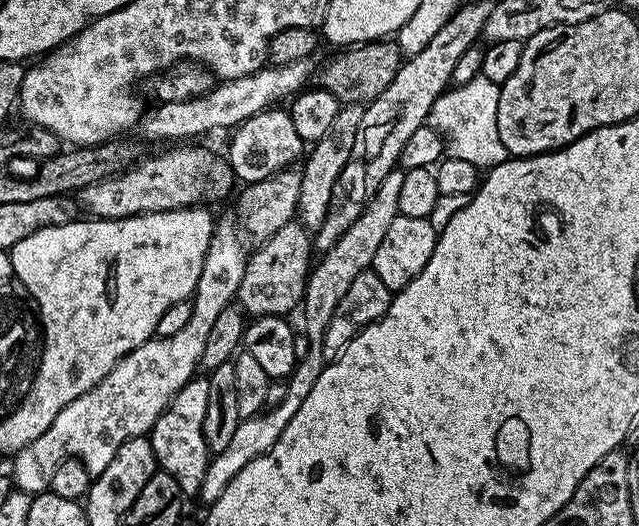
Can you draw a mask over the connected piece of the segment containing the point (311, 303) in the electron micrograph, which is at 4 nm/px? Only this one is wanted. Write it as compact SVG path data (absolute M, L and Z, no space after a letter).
M394 168L384 179L384 183L380 183L376 195L372 195L372 199L368 203L368 207L364 207L360 219L356 219L344 231L344 235L340 235L340 239L336 239L333 247L321 254L322 262L319 265L317 262L311 268L306 279L306 293L302 297L300 306L301 312L306 312L304 332L311 343L311 349L308 351L308 355L304 359L300 359L294 366L294 370L290 372L289 378L285 382L287 395L284 401L269 411L259 413L256 417L248 417L239 421L236 432L228 442L228 447L224 447L224 451L211 456L208 471L204 471L204 483L196 494L197 500L203 501L203 506L213 505L216 499L220 499L224 487L228 487L228 483L232 483L232 479L236 479L236 475L240 475L240 471L244 471L244 467L248 467L248 463L252 463L252 459L267 453L272 447L272 443L276 443L276 439L280 439L280 435L284 435L284 427L288 427L288 423L292 423L292 418L295 417L296 411L300 411L304 399L308 399L308 391L312 391L312 387L316 387L316 379L320 379L324 368L322 355L324 331L328 327L340 299L344 299L344 295L348 293L348 287L352 287L356 275L360 275L360 271L373 266L376 250L384 240L388 226L391 225L392 219L399 216L397 207L404 177L401 168Z

